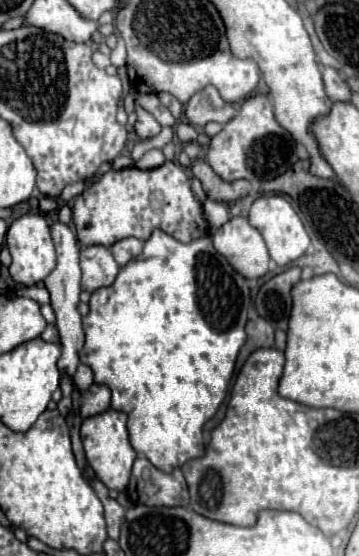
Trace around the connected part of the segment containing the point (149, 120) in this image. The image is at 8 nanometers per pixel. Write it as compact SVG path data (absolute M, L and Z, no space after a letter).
M135 105L135 113L137 113L137 123L135 123L135 133L139 139L151 139L161 131L161 125L155 121L153 115L149 115L143 107Z

